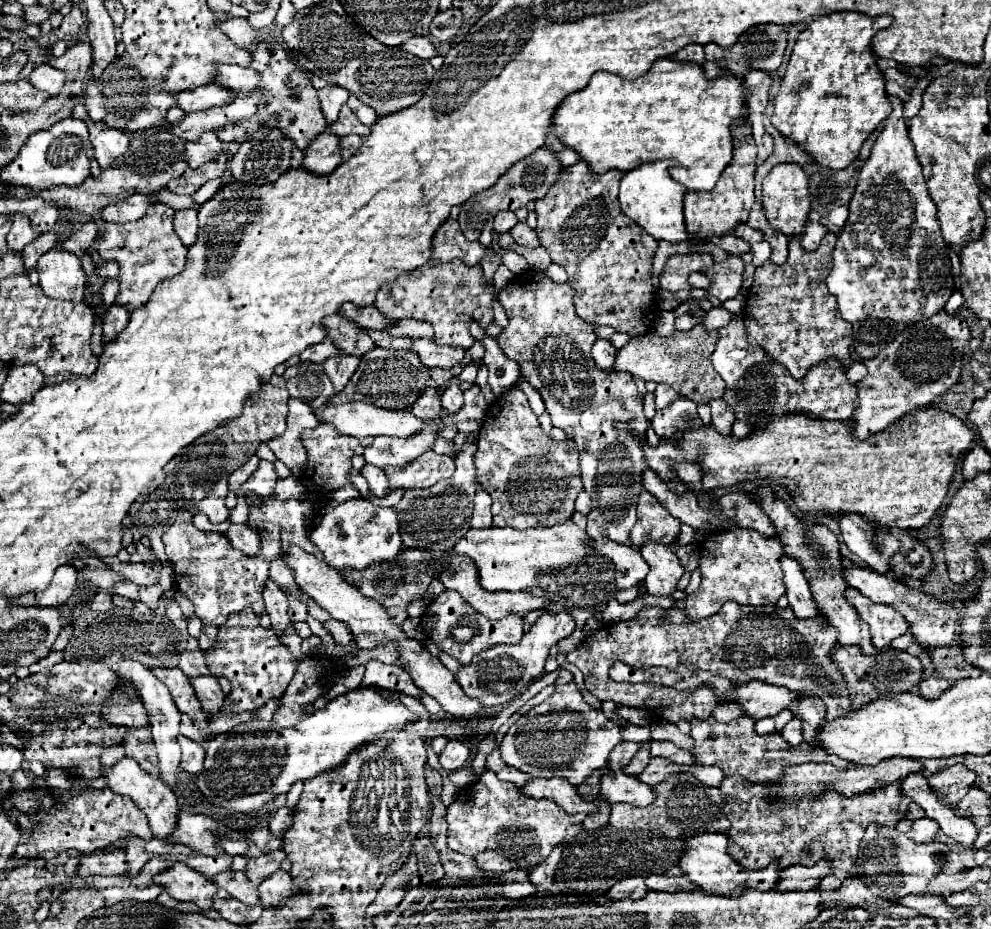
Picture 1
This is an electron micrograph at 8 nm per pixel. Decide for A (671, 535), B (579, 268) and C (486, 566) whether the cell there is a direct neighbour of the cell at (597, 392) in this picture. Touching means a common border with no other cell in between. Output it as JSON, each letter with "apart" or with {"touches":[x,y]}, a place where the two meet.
{"A":{"touches":[636,517]},"B":{"touches":[574,306]},"C":{"touches":[604,540]}}

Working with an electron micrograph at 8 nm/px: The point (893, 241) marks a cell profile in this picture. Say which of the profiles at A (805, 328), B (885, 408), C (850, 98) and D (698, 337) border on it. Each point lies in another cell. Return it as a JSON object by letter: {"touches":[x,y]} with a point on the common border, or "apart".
{"A":{"touches":[828,288]},"B":{"touches":[925,318]},"C":{"touches":[891,109]},"D":"apart"}

